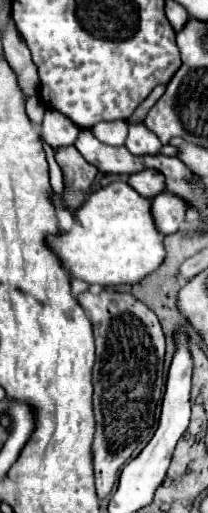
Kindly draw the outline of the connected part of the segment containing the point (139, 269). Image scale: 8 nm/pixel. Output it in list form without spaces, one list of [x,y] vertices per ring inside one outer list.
[[[112,182],[92,192],[74,212],[74,218],[72,230],[46,236],[46,244],[70,278],[90,286],[132,284],[156,270],[164,260],[164,244],[150,216],[150,200],[142,198],[126,182]]]

